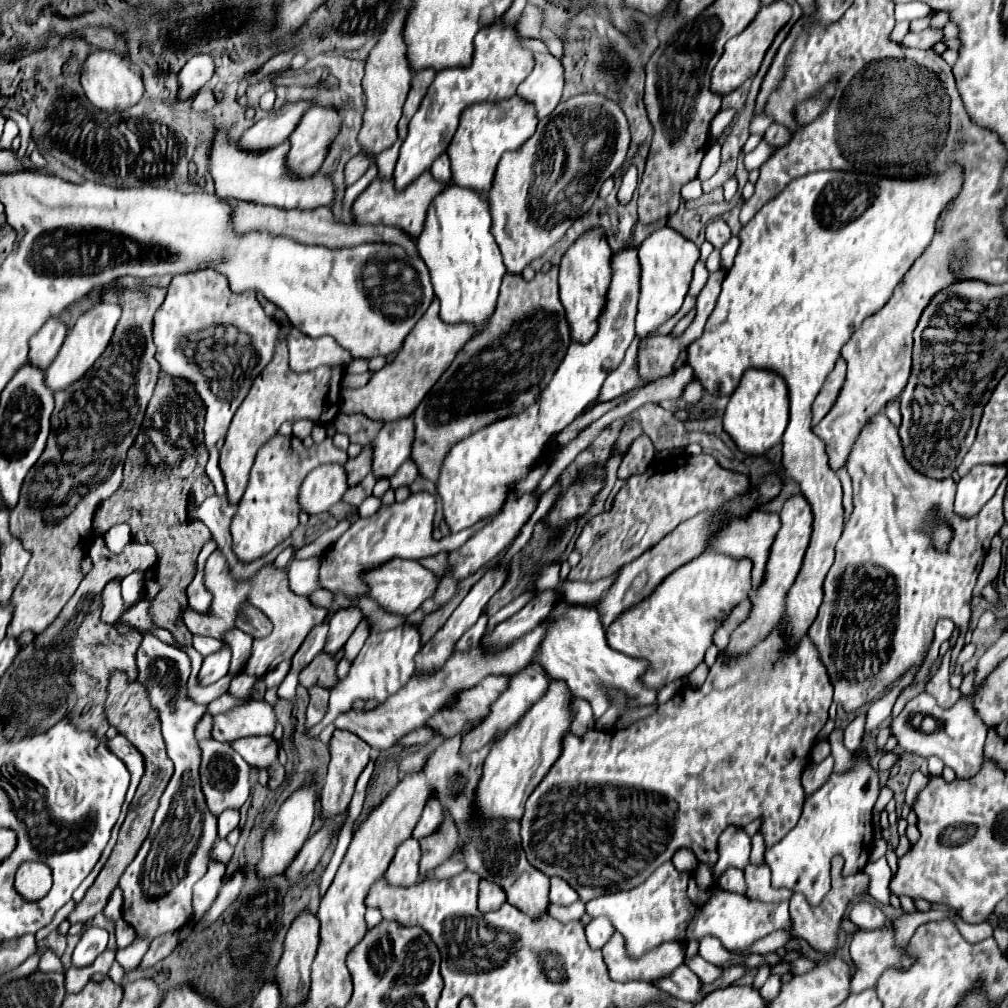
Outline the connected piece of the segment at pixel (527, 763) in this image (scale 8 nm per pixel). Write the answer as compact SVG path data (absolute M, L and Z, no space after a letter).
M553 679L545 695L535 701L529 711L515 723L493 747L483 767L483 777L477 787L477 815L521 819L525 801L541 779L549 773L563 751L563 737L569 733L573 713L573 693L565 681Z

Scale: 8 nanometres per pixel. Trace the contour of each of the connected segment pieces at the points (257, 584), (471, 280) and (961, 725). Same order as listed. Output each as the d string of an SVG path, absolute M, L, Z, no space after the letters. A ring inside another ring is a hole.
M213 551L213 555L209 557L209 561L205 565L205 585L213 593L211 613L199 615L199 613L191 611L191 609L185 609L185 613L183 613L183 621L185 621L185 625L189 627L189 631L193 635L207 635L207 637L221 639L227 629L233 629L235 627L237 611L245 603L251 603L251 605L259 607L271 619L273 633L269 637L265 637L265 639L253 641L253 651L251 651L251 657L249 657L249 661L245 665L245 673L247 675L253 675L253 677L263 677L265 673L273 671L281 661L291 659L295 655L295 651L301 647L301 643L305 641L307 633L323 621L323 613L327 611L327 609L313 607L307 597L295 595L289 589L287 573L283 569L275 569L273 565L263 567L249 581L235 581L231 577L229 569L227 569L225 557L219 551Z
M451 183L451 187L431 203L417 251L431 273L435 297L441 305L439 317L445 323L471 323L475 327L473 335L479 335L495 311L499 285L505 275L499 247L491 235L487 197Z
M921 693L915 699L911 699L905 709L891 719L889 725L891 735L897 739L897 745L911 755L919 755L919 757L939 757L945 767L953 769L957 779L973 779L979 769L985 763L985 755L983 755L983 745L985 745L985 737L987 737L987 729L983 729L983 723L979 721L979 717L975 717L975 709L971 709L971 697L961 697L957 701L955 707L951 709L939 709L939 705L935 703L935 699L929 693ZM913 715L929 715L935 719L935 731L933 733L923 733L921 729L913 729L911 727L911 717Z

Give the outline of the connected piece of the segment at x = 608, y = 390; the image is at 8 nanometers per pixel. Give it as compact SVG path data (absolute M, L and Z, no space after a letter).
M635 336L635 339L631 343L631 349L627 351L625 355L625 361L617 367L617 371L613 371L601 391L599 391L599 397L597 397L597 403L605 403L605 401L613 401L625 393L631 393L635 389L639 389L643 385L643 379L637 371L637 365L635 365L636 356L638 352L640 339Z

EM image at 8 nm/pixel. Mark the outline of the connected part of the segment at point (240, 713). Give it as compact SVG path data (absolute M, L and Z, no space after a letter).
M249 701L213 717L211 737L215 741L235 741L251 735L271 735L277 725L275 711L265 701Z

